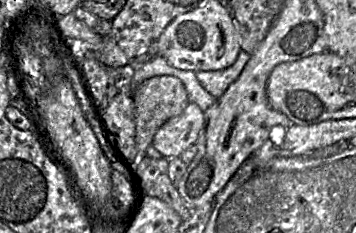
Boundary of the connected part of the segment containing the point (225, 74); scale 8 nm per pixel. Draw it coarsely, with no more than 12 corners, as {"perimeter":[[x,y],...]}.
{"perimeter":[[241,50],[231,66],[197,71],[217,99],[238,78],[251,54]]}

